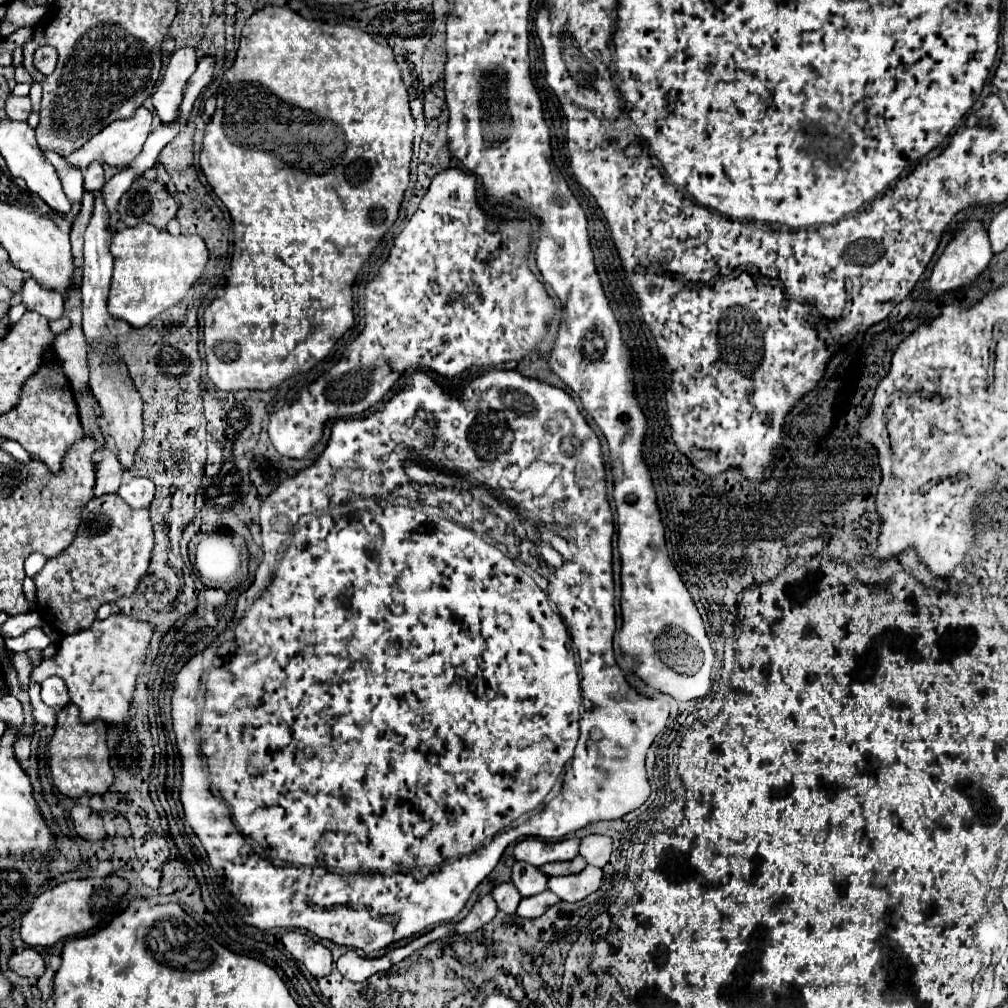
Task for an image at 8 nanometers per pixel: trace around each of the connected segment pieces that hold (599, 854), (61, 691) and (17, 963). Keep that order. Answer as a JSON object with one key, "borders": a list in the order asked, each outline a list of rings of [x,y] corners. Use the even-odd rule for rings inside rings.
{"borders":[[[[585,836],[581,838],[581,846],[579,846],[579,854],[587,860],[587,864],[603,868],[609,862],[613,850],[613,842],[609,836]]],[[[49,678],[41,684],[41,698],[47,706],[51,708],[63,708],[69,704],[69,694],[65,690],[65,684],[61,682],[61,678]]],[[[25,948],[25,950],[17,950],[11,958],[9,958],[9,968],[13,972],[17,972],[19,976],[25,978],[39,978],[45,972],[45,962],[41,958],[39,952],[35,952],[33,948]]]]}

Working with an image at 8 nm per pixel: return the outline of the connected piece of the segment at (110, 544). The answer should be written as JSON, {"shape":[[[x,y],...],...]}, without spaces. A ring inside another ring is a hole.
{"shape":[[[119,494],[93,498],[83,508],[75,540],[63,554],[49,558],[33,578],[37,586],[37,610],[65,635],[89,628],[101,604],[113,604],[137,590],[141,578],[147,574],[151,552],[153,524],[149,508],[133,510]]]}

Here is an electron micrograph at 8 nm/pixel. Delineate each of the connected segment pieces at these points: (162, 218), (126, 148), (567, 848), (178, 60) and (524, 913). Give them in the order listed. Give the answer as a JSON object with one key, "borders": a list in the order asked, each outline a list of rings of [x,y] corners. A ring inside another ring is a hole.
{"borders":[[[[139,178],[121,196],[119,214],[127,226],[137,226],[141,222],[153,224],[157,230],[165,230],[167,222],[175,218],[177,204],[167,188],[155,180]]],[[[141,106],[133,118],[127,118],[127,120],[117,120],[117,122],[111,122],[107,128],[103,128],[99,134],[95,134],[81,150],[65,156],[63,160],[67,162],[67,166],[71,168],[77,168],[77,170],[85,170],[91,162],[101,162],[101,164],[109,164],[109,166],[117,166],[117,168],[125,168],[129,166],[129,162],[133,162],[133,158],[141,152],[149,132],[151,132],[151,126],[153,126],[153,114]]],[[[571,836],[559,842],[545,842],[537,838],[525,838],[515,846],[515,860],[529,862],[533,866],[543,866],[547,862],[567,862],[577,856],[579,838]]],[[[183,46],[171,54],[161,86],[153,94],[153,106],[161,122],[173,122],[173,118],[177,116],[177,106],[181,104],[183,88],[195,68],[197,68],[195,48]]],[[[545,890],[537,896],[523,898],[519,908],[517,908],[517,916],[521,916],[521,918],[539,918],[543,912],[547,912],[557,902],[559,902],[559,898],[553,892]]]]}

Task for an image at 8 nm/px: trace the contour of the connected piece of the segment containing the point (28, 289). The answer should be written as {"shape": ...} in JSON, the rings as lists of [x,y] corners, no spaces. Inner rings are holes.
{"shape":[[[31,276],[25,280],[25,286],[23,286],[21,296],[23,296],[23,304],[29,310],[39,312],[47,320],[55,320],[55,318],[63,316],[63,294],[53,292],[53,290],[45,290]]]}

